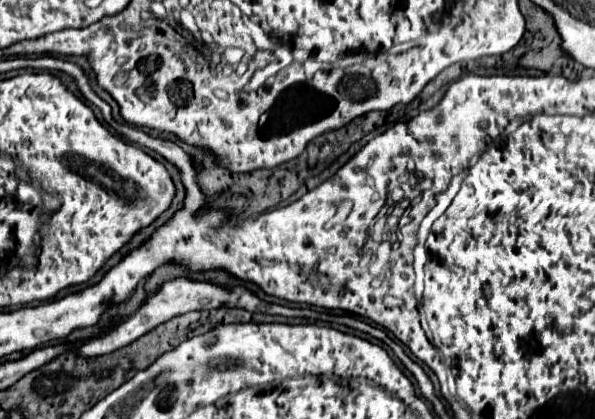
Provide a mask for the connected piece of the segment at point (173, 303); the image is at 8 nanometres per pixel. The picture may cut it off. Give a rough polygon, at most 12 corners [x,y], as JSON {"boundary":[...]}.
{"boundary":[[180,277],[164,283],[110,333],[80,345],[100,357],[188,311],[242,307],[300,317],[244,287],[222,289]]}

